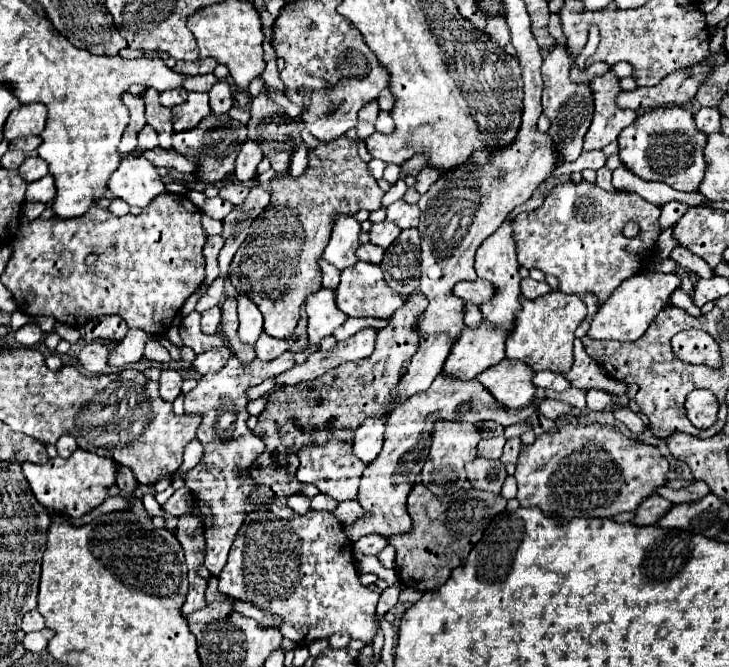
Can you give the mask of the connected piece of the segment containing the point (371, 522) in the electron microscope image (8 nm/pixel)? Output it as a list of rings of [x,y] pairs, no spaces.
[[[440,373],[430,391],[422,391],[414,395],[414,399],[408,399],[402,407],[396,407],[390,411],[386,421],[386,433],[384,433],[384,447],[380,455],[364,469],[360,477],[358,487],[358,503],[368,513],[366,517],[360,517],[352,525],[346,525],[346,535],[354,542],[362,535],[378,533],[384,539],[390,539],[394,535],[406,535],[412,531],[412,519],[406,511],[406,497],[416,483],[416,475],[420,473],[426,459],[424,447],[420,445],[422,435],[430,435],[434,419],[448,419],[448,421],[466,421],[466,423],[480,423],[480,421],[496,421],[500,425],[512,425],[527,419],[535,413],[538,404],[522,409],[506,409],[502,403],[498,403],[482,383],[476,379],[458,379],[454,375]]]

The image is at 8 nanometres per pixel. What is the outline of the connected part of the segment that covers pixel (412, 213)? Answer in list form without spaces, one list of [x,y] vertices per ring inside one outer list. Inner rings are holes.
[[[400,199],[400,201],[394,201],[390,207],[386,207],[386,211],[388,211],[386,219],[396,223],[400,229],[418,227],[418,217],[420,217],[418,205],[410,205],[404,199]]]

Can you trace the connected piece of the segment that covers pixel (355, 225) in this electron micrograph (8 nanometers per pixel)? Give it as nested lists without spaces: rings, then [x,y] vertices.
[[[334,215],[332,237],[322,257],[340,271],[352,267],[358,261],[354,255],[360,245],[358,235],[360,235],[360,223],[354,215]]]

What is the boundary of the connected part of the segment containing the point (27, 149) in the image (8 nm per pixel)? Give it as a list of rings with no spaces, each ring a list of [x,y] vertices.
[[[24,137],[24,139],[10,141],[10,149],[20,149],[20,151],[24,151],[26,155],[32,155],[32,153],[40,147],[40,143],[42,143],[40,137]]]

